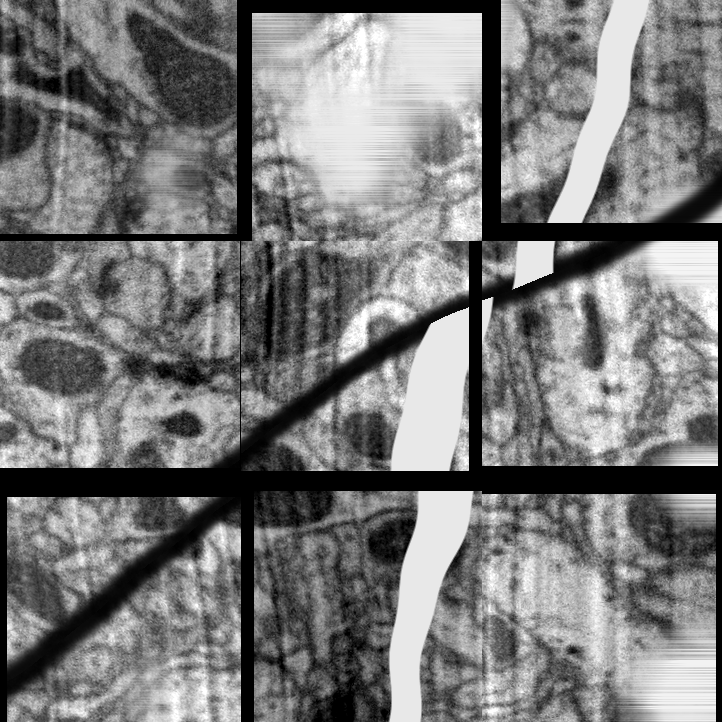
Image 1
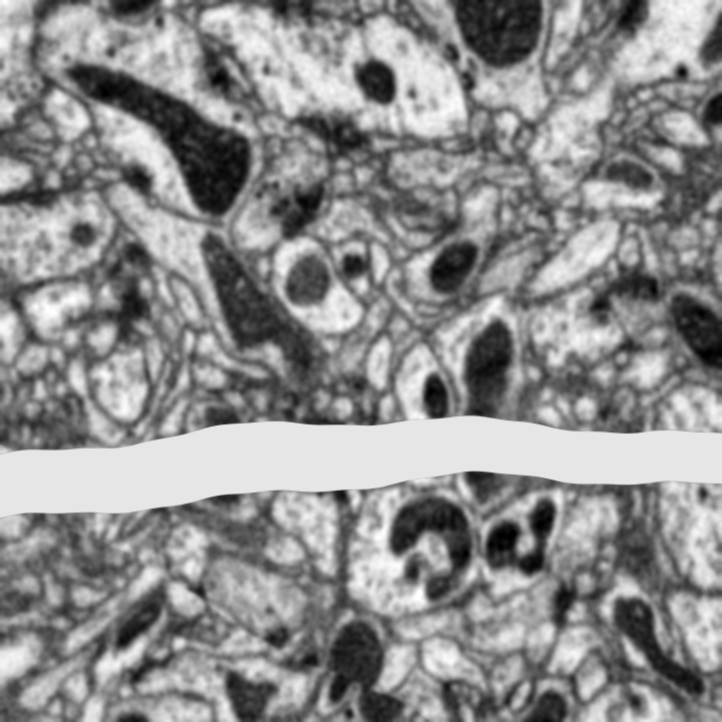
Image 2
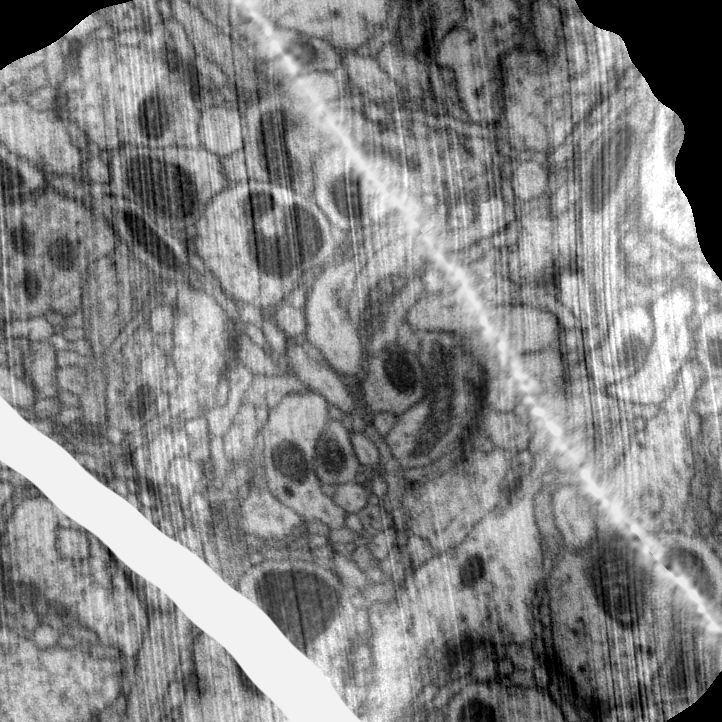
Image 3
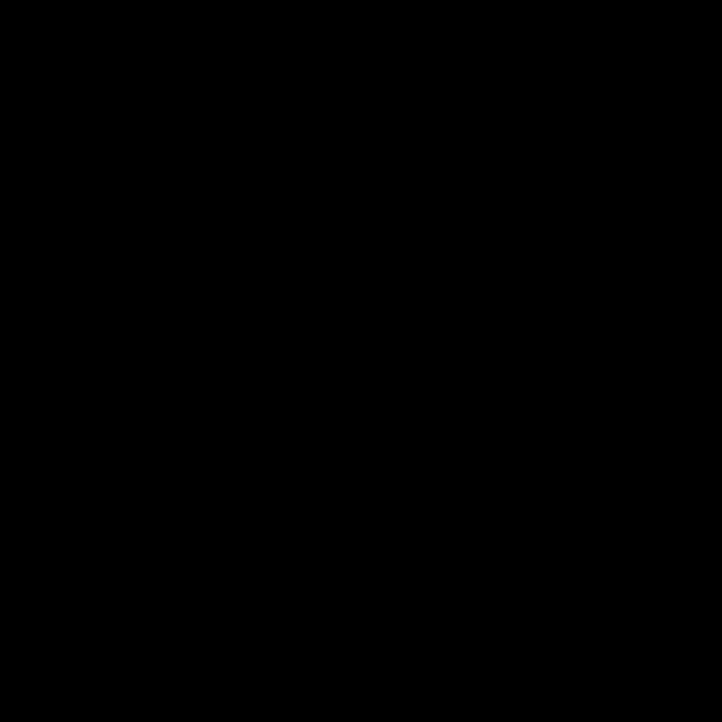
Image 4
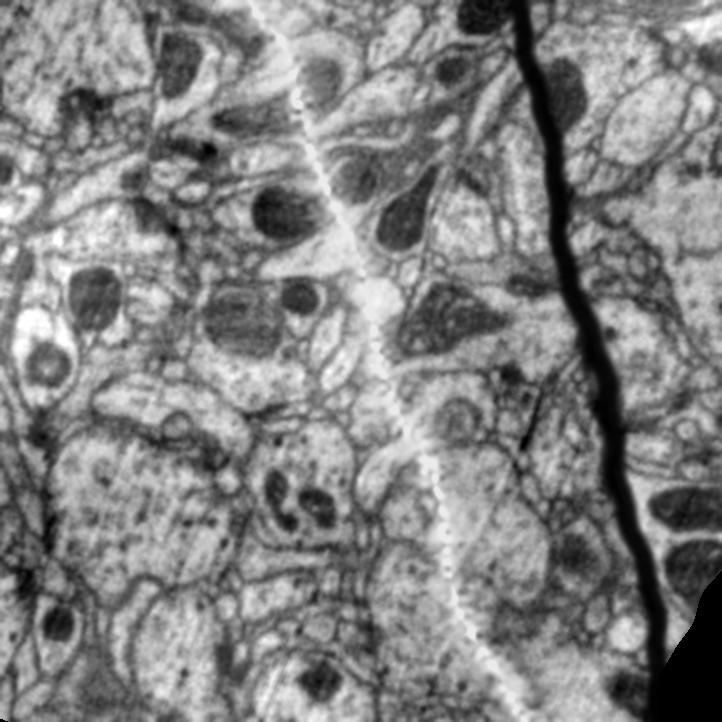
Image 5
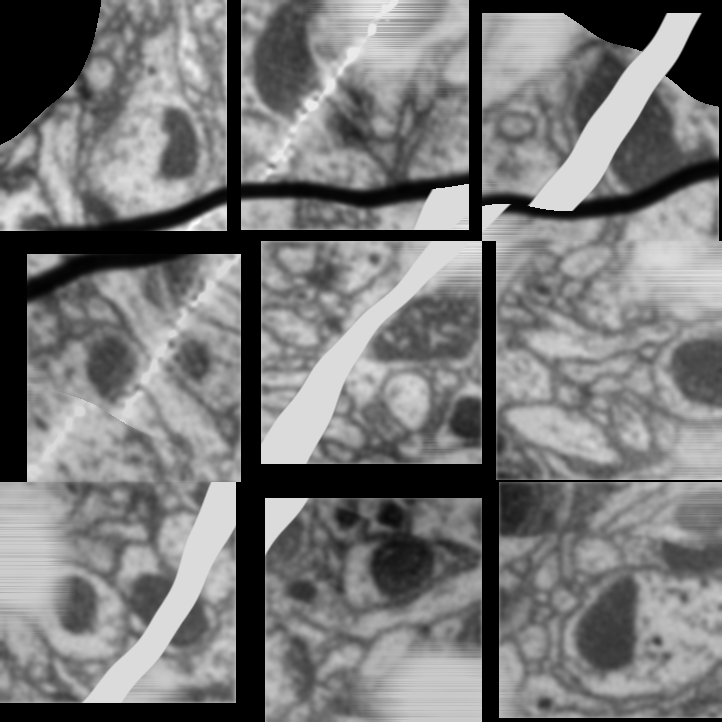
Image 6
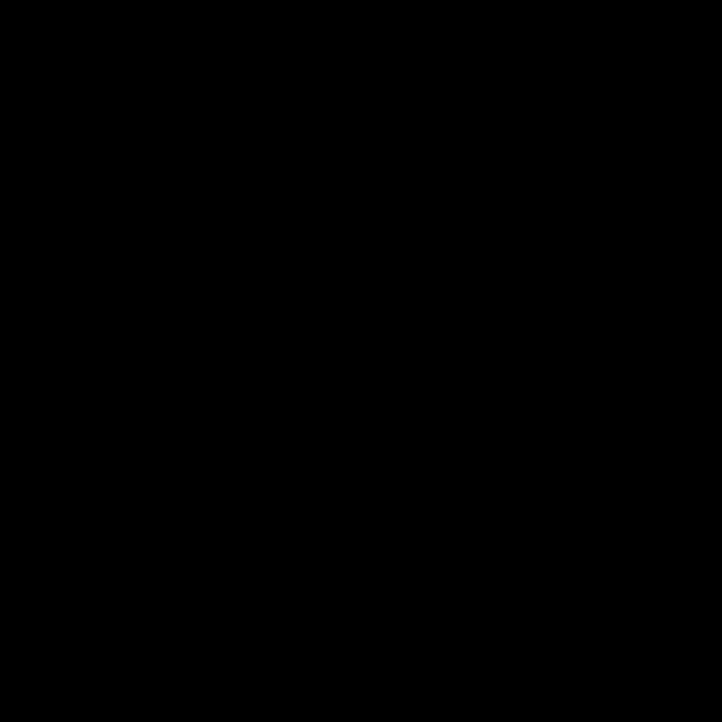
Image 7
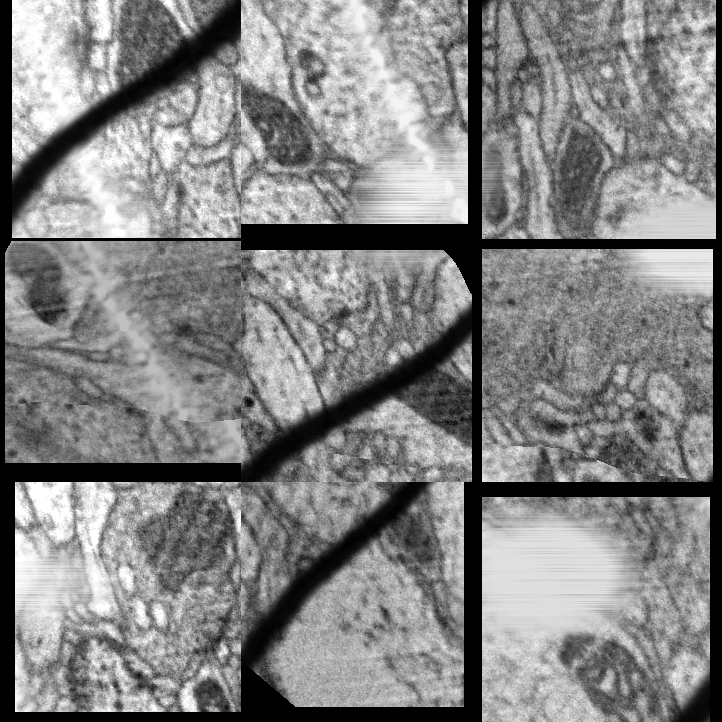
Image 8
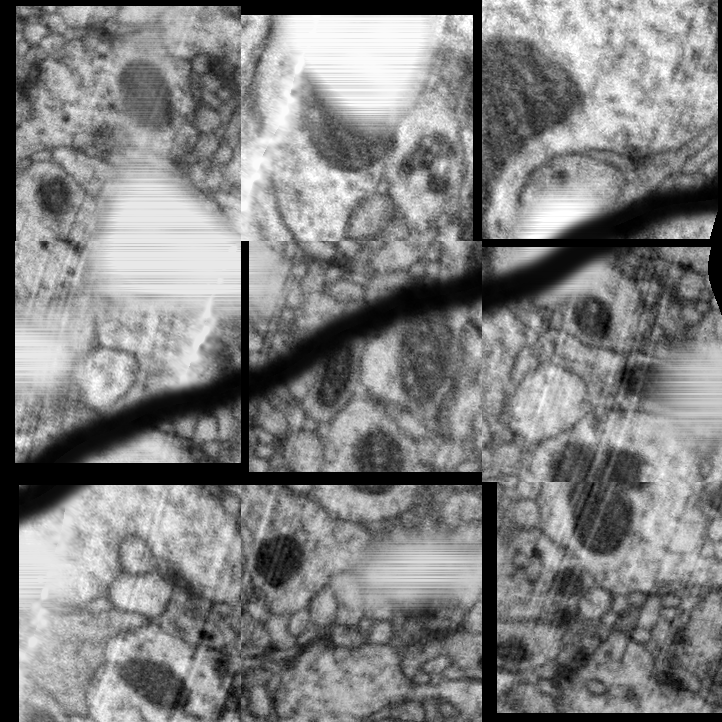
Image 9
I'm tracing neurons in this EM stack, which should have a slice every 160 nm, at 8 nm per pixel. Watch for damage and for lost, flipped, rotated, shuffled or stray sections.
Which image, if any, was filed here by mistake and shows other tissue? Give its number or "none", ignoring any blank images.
8

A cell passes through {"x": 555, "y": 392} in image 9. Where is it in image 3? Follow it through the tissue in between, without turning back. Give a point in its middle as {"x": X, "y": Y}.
{"x": 223, "y": 131}

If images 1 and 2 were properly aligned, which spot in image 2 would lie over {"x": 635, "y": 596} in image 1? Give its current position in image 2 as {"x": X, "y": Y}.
{"x": 572, "y": 63}

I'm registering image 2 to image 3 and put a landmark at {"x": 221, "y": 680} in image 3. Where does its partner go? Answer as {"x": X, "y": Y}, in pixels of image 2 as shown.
{"x": 163, "y": 157}

